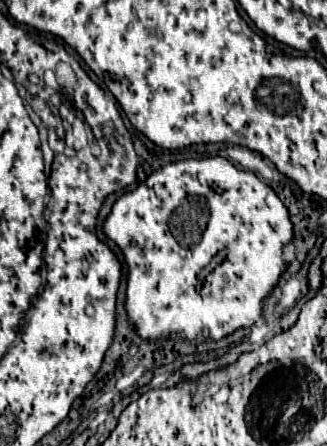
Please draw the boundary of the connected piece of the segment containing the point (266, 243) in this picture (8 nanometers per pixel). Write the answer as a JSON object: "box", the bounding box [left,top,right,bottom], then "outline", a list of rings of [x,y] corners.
{"box":[104,156,292,342],"outline":[[[216,156],[166,164],[150,174],[136,190],[116,200],[104,232],[126,256],[126,312],[136,332],[142,338],[184,334],[188,340],[202,342],[206,340],[202,334],[218,340],[238,328],[252,326],[262,316],[262,300],[286,268],[282,244],[292,240],[292,222],[286,206],[254,172],[240,170],[230,160]]]}

